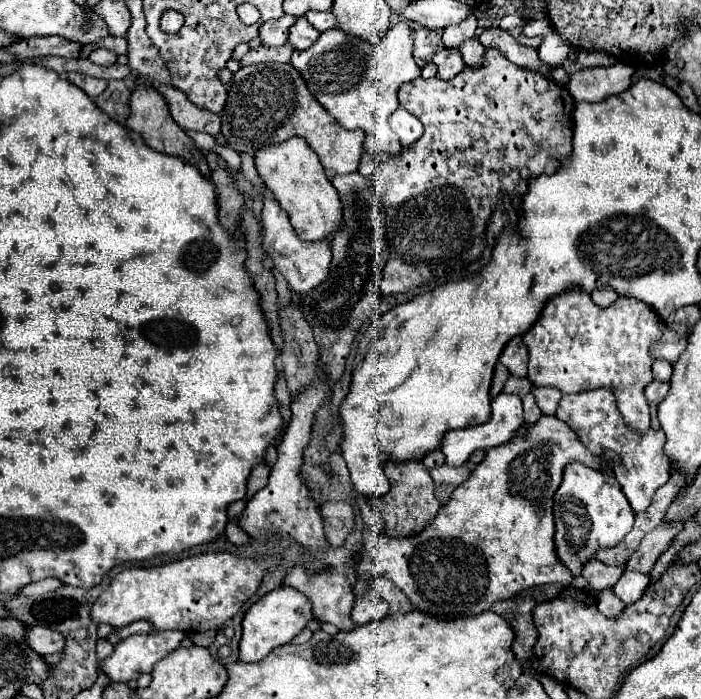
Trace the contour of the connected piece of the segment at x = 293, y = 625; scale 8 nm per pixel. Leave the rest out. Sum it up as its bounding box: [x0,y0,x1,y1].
[240,586,312,662]

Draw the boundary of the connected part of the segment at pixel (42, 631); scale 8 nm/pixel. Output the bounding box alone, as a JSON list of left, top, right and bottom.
[26,626,66,656]

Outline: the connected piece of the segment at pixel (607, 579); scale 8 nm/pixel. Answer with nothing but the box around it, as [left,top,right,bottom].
[582,558,624,592]

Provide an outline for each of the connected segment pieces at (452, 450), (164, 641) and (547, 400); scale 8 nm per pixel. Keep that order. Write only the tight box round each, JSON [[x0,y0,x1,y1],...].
[[440,392,522,466],[100,630,186,682],[532,388,562,414]]

